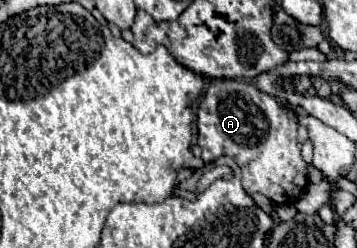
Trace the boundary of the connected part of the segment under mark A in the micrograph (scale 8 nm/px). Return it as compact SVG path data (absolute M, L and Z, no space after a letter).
M209 80L199 104L197 128L205 164L219 156L235 158L243 172L247 194L259 192L275 204L293 204L307 186L307 164L297 144L297 122L273 96L263 94L255 84L245 80Z

